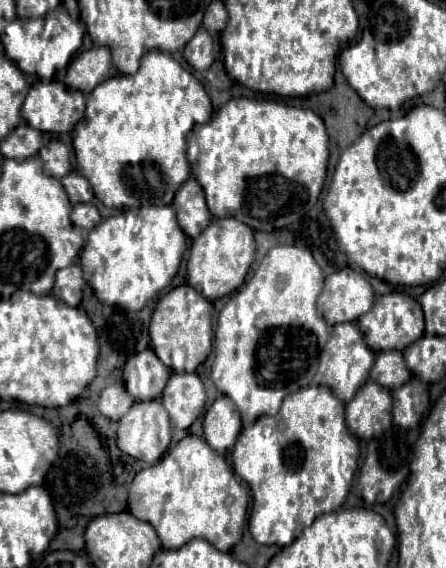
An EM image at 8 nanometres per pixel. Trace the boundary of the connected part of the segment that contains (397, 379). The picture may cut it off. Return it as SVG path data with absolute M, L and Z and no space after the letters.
M382 351L376 357L376 363L370 371L370 379L388 387L388 389L398 389L400 385L404 385L408 379L412 377L412 373L408 371L404 357L400 351Z

